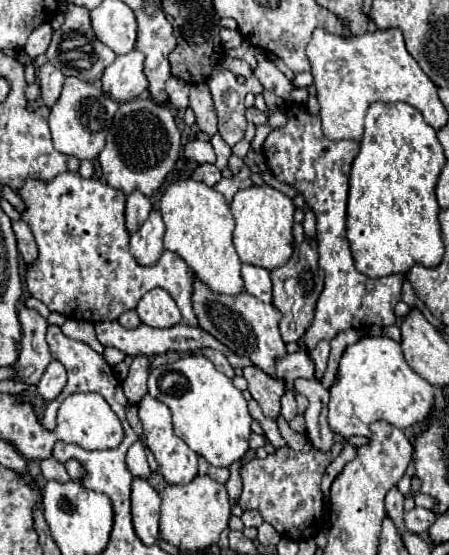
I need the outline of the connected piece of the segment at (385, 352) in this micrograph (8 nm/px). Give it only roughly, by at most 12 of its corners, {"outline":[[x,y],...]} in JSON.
{"outline":[[389,337],[341,357],[329,429],[423,423],[433,387]]}

